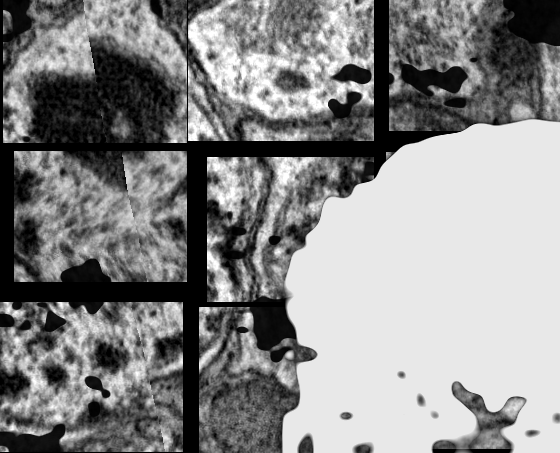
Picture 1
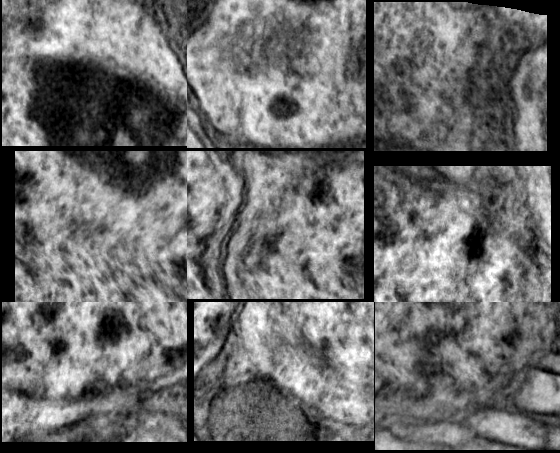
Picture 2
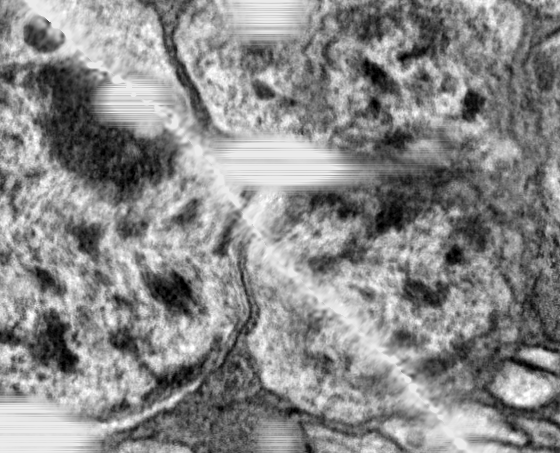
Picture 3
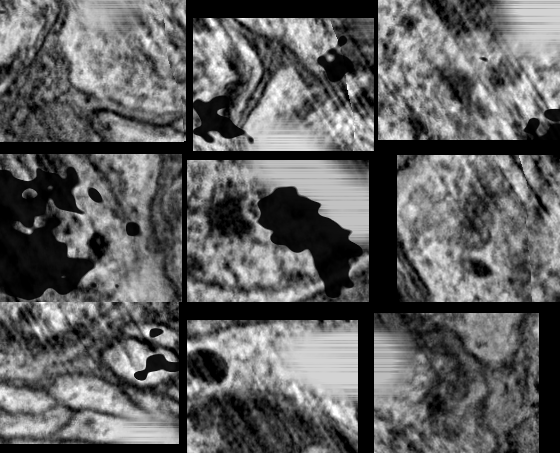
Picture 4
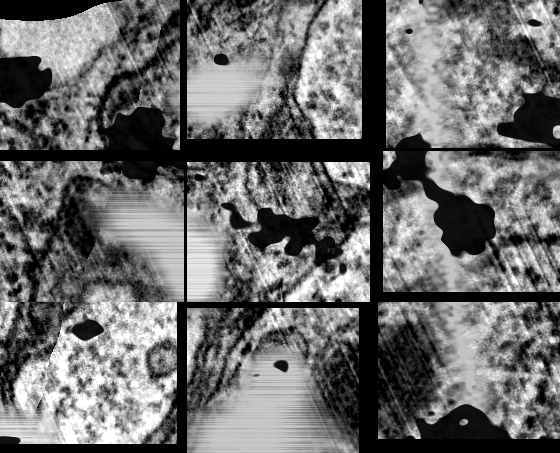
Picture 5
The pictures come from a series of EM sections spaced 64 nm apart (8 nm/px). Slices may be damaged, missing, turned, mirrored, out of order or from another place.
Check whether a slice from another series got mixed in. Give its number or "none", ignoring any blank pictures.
5

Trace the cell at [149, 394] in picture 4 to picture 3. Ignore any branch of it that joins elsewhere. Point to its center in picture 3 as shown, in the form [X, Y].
[543, 434]

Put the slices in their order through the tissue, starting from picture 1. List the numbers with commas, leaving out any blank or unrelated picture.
1, 2, 3, 4

